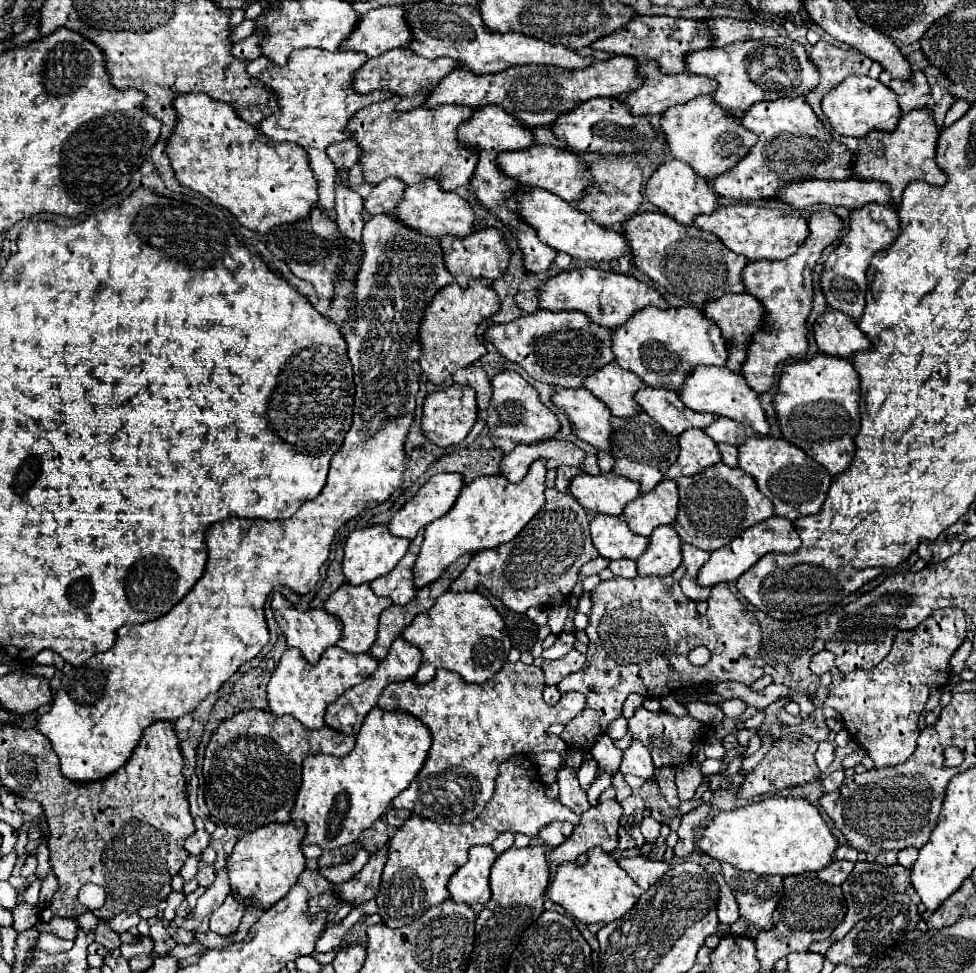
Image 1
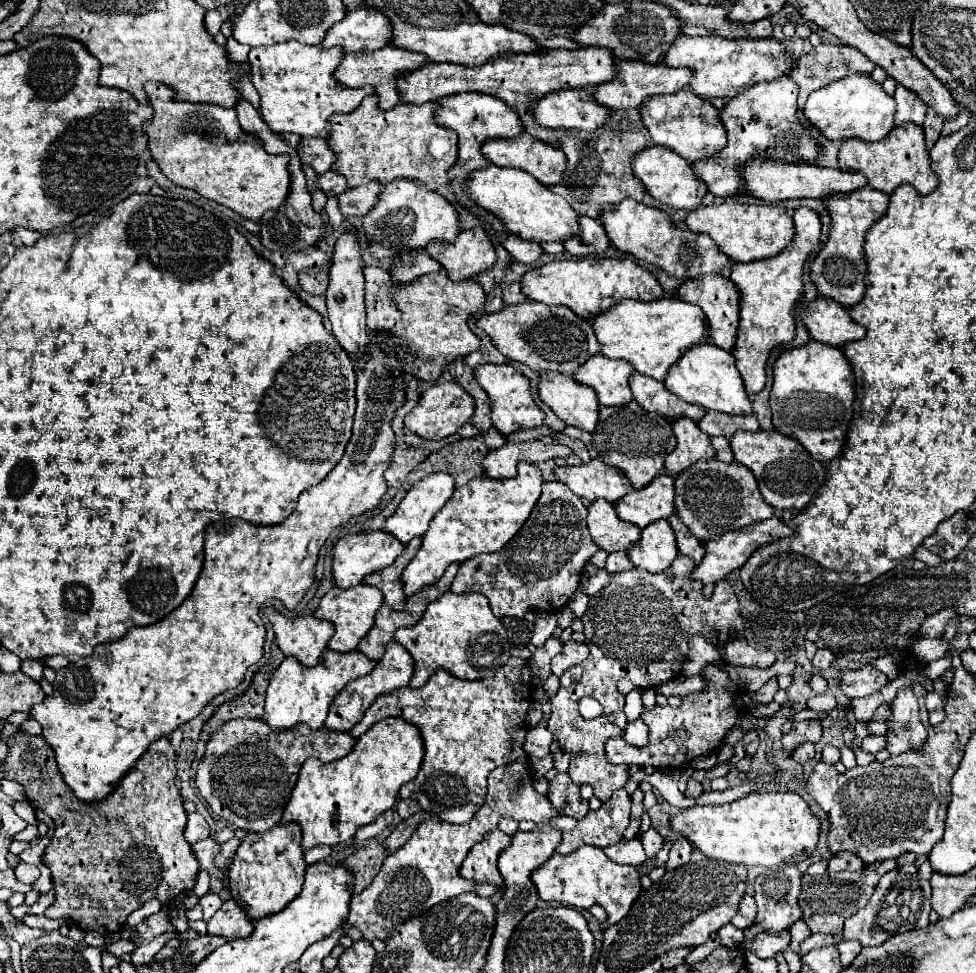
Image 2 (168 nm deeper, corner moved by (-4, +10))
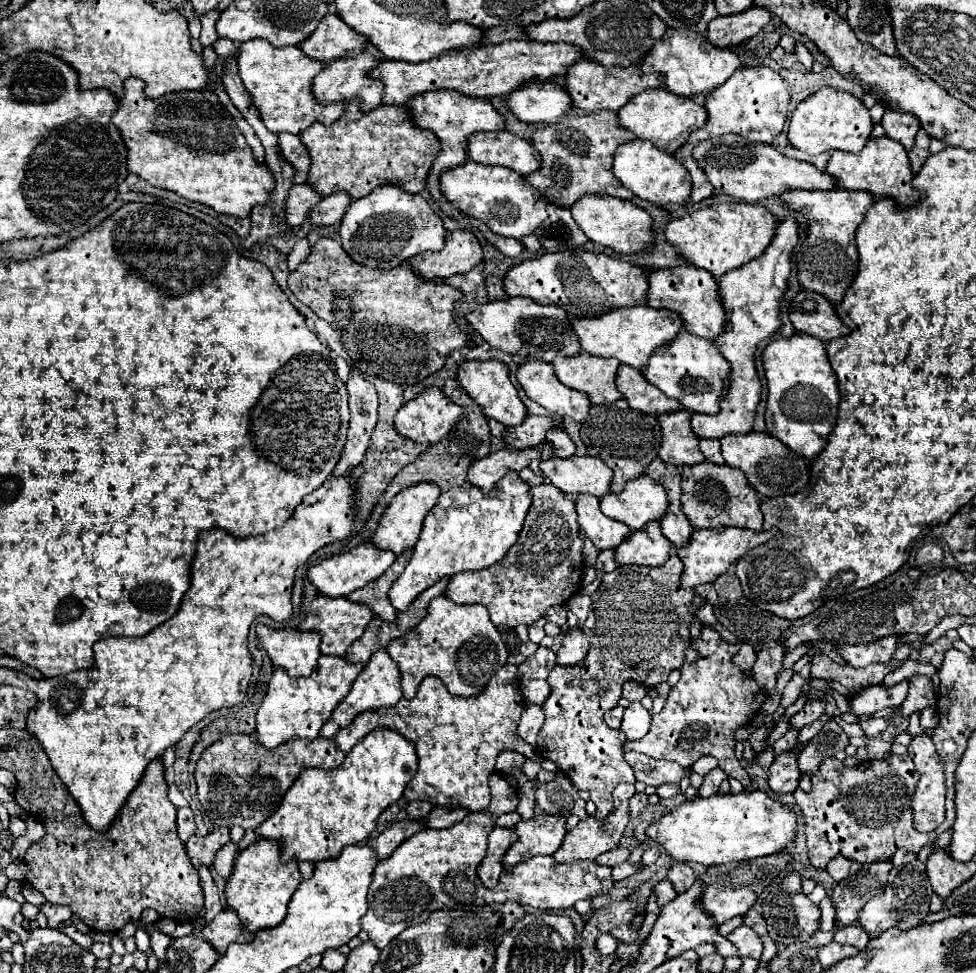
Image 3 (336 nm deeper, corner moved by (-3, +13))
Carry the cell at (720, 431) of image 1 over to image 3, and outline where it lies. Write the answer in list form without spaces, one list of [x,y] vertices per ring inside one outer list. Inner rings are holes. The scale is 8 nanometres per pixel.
[[[787,218],[783,222],[779,222],[775,240],[771,242],[771,246],[767,248],[767,252],[763,252],[763,256],[759,256],[759,260],[751,260],[749,264],[743,264],[727,274],[723,274],[719,278],[719,292],[725,304],[725,332],[715,338],[713,342],[717,344],[719,352],[731,362],[731,376],[729,376],[729,392],[721,404],[721,412],[711,416],[711,414],[693,414],[691,416],[691,428],[699,438],[723,438],[727,434],[745,434],[753,430],[753,422],[755,422],[755,408],[761,400],[761,382],[757,376],[757,368],[755,368],[755,352],[757,352],[757,344],[769,336],[773,336],[779,328],[781,328],[781,300],[787,292],[787,280],[791,274],[791,254],[795,244],[799,242],[799,222],[795,222],[793,218]]]

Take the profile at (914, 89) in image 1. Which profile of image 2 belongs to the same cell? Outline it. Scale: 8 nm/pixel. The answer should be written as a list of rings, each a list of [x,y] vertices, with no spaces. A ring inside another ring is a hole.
[[[896,85],[896,119],[894,125],[906,125],[906,123],[914,123],[914,125],[922,125],[924,123],[924,115],[926,115],[926,105],[922,103],[922,99],[908,91],[906,87]]]

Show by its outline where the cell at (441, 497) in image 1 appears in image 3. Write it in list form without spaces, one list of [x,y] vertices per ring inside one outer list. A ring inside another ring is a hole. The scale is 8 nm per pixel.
[[[421,482],[421,484],[415,484],[415,486],[409,486],[407,490],[399,492],[399,496],[395,496],[395,500],[387,506],[385,514],[381,516],[379,520],[379,526],[371,538],[371,542],[379,548],[387,548],[387,550],[393,550],[397,556],[405,550],[405,548],[411,548],[417,538],[419,538],[419,532],[423,528],[423,520],[425,516],[429,514],[429,510],[437,504],[437,498],[441,494],[441,488],[433,482]]]

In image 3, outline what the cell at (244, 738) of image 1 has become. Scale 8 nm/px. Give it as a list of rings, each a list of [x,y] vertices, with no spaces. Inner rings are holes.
[[[227,734],[219,742],[213,742],[197,762],[197,796],[213,826],[241,826],[245,830],[257,830],[271,814],[277,812],[283,794],[305,768],[337,768],[343,758],[345,754],[337,748],[335,740],[323,736],[315,740],[287,740],[287,744],[269,750],[251,734]]]

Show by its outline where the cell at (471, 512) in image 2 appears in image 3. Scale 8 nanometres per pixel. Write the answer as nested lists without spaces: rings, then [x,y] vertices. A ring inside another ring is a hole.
[[[511,470],[495,484],[491,492],[481,492],[477,486],[459,486],[443,492],[423,522],[411,562],[389,590],[391,604],[397,610],[407,610],[407,606],[423,590],[435,584],[435,580],[453,576],[461,570],[481,570],[499,562],[521,532],[525,514],[531,506],[529,490],[529,484]]]

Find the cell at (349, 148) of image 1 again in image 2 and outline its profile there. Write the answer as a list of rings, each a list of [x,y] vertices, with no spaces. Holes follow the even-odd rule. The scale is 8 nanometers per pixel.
[[[302,137],[298,145],[298,155],[304,165],[310,165],[316,173],[324,173],[330,169],[330,163],[334,161],[332,151],[326,145],[326,139],[312,139]]]

